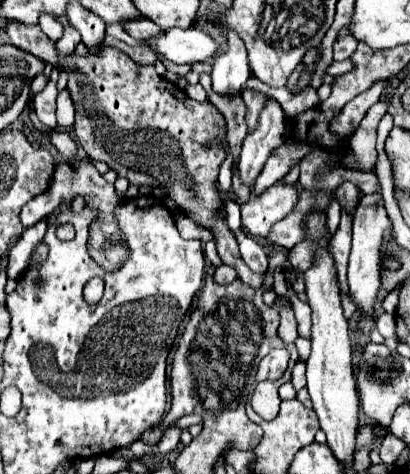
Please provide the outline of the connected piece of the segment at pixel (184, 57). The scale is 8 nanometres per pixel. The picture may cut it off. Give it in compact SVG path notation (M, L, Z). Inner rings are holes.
M190 26L186 30L170 28L160 38L152 38L152 44L156 52L174 64L204 62L212 58L220 48L220 42L216 38L196 26Z

